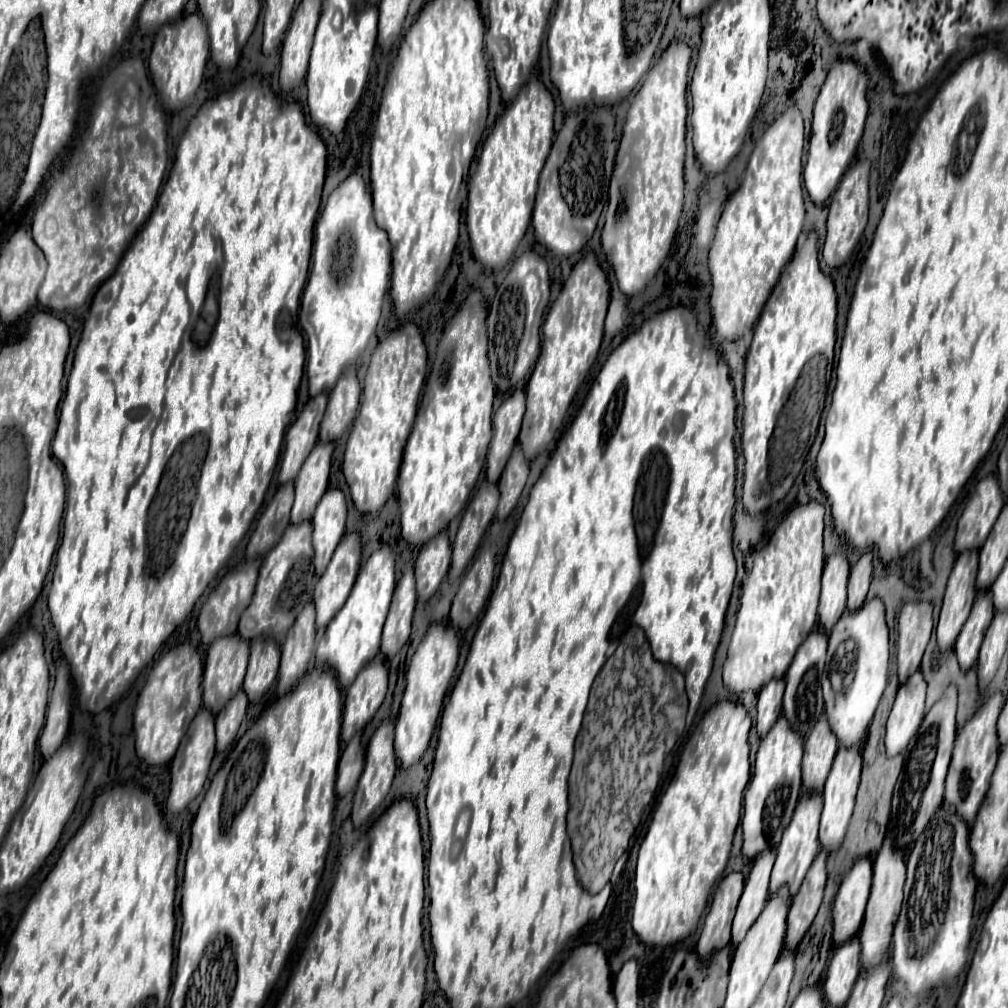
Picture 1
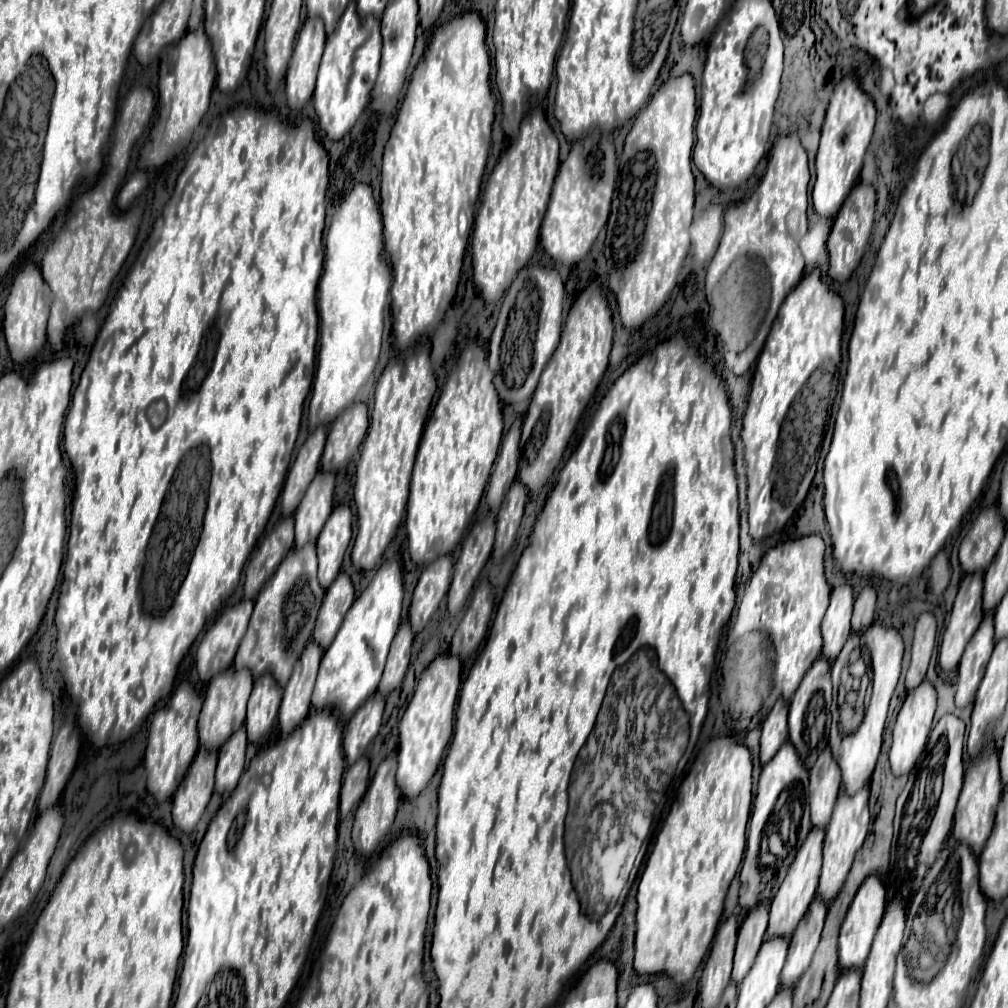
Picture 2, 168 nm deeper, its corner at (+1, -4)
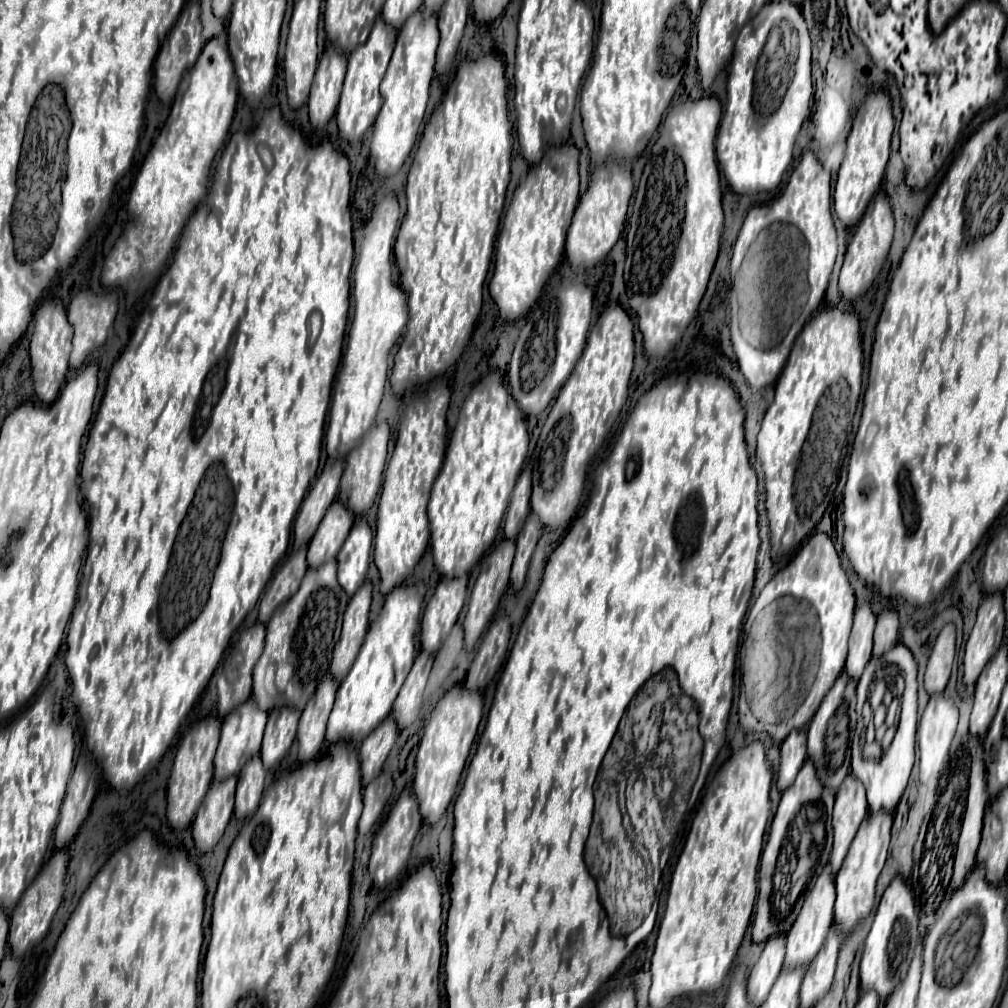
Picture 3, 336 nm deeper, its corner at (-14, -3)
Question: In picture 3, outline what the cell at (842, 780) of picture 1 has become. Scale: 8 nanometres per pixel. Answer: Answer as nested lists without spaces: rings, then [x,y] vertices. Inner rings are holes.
[[[877,813],[867,815],[867,819],[859,825],[857,835],[847,851],[847,857],[837,873],[835,885],[837,885],[837,899],[835,899],[835,925],[841,927],[843,935],[847,935],[859,921],[863,921],[871,907],[875,897],[875,883],[877,877],[885,865],[887,859],[887,847],[889,847],[889,831],[891,831],[893,815],[889,813]]]

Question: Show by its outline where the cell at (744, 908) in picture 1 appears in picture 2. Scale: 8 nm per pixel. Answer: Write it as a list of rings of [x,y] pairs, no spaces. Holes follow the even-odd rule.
[[[758,904],[754,910],[748,912],[738,932],[732,970],[734,984],[740,984],[746,978],[748,970],[752,968],[752,962],[756,960],[756,954],[766,938],[766,928],[768,928],[768,906]]]

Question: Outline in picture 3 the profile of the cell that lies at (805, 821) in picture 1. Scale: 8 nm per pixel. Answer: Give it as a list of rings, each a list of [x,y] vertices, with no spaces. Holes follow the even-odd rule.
[[[823,867],[823,871],[815,877],[815,881],[807,887],[803,907],[791,925],[787,933],[787,951],[785,951],[785,965],[795,967],[795,965],[809,965],[815,953],[821,949],[823,939],[833,925],[833,903],[835,903],[835,875],[829,867]]]

